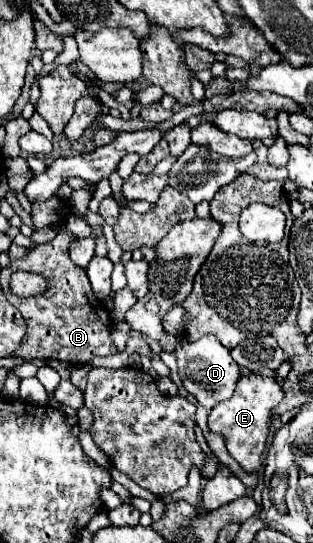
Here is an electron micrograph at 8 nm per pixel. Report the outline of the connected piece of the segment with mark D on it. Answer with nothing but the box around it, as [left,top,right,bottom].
[175,336,241,410]

